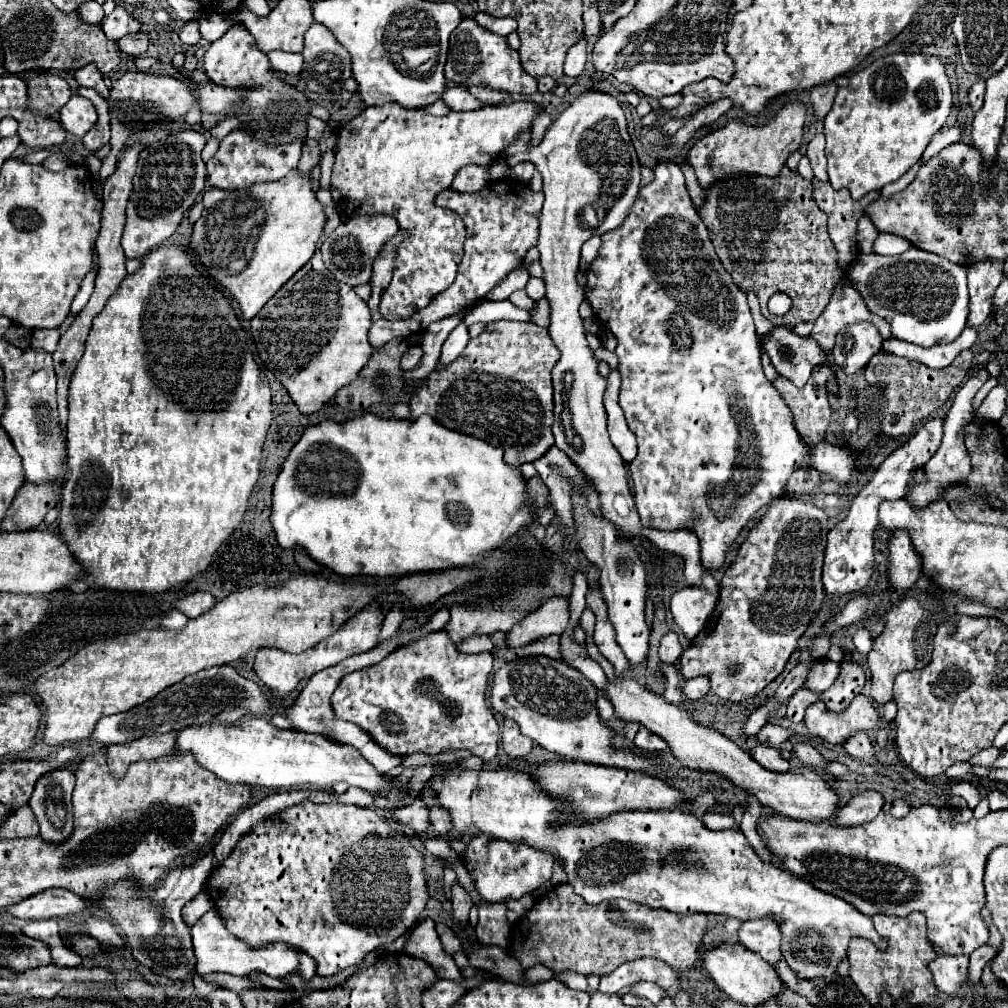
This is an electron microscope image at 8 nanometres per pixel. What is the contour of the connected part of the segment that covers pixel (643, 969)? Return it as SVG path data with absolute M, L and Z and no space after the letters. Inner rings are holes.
M634 959L630 963L624 963L610 975L604 975L600 979L598 991L602 993L618 993L626 985L638 983L638 981L652 981L658 983L662 989L670 989L678 983L678 975L668 963L662 963L658 959Z

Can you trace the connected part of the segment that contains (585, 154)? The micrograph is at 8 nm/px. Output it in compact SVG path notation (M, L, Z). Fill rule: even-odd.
M590 89L576 97L576 101L560 113L560 117L546 131L540 147L531 146L530 138L530 131L518 135L510 149L504 151L504 159L510 167L520 161L532 161L544 179L546 201L540 215L540 239L536 247L544 267L546 299L550 301L550 337L560 351L560 359L552 369L552 431L556 437L556 447L562 449L594 483L594 487L600 491L600 507L604 517L612 521L622 535L636 537L642 533L654 543L654 547L682 555L687 563L684 575L688 585L700 587L718 597L718 581L700 563L700 541L696 533L686 529L652 529L642 527L640 523L634 507L634 495L626 479L624 461L618 451L614 451L614 445L606 435L606 409L602 407L606 377L598 373L600 359L596 359L586 341L586 329L578 313L578 305L584 299L584 291L576 285L580 247L592 235L602 235L618 227L622 219L628 217L640 189L640 163L628 135L624 109L610 93Z

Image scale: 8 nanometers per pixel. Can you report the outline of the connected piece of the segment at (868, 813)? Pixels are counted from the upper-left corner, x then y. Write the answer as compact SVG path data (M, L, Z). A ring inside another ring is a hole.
M864 791L854 797L846 805L838 809L838 815L830 819L830 825L858 825L874 819L884 805L884 797L876 791Z

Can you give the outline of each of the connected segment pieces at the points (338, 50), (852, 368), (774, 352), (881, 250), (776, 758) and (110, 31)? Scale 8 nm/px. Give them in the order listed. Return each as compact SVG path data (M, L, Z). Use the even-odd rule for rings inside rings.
M312 23L312 27L304 35L304 69L302 69L302 79L308 87L308 91L316 95L332 95L340 93L344 87L344 81L352 77L352 59L350 53L334 39L334 35L320 23Z
M872 323L848 325L836 335L836 345L832 349L834 363L844 373L858 373L878 351L882 351L882 341L882 335Z
M774 327L762 335L760 351L766 353L774 369L796 387L804 387L812 369L826 361L826 353L812 339L798 337L786 327Z
M880 233L880 237L874 243L874 253L878 253L878 255L900 255L900 253L908 251L910 247L912 247L912 243L906 243L906 239L898 237L898 235Z
M758 745L754 751L752 751L752 757L764 767L764 769L770 769L770 771L788 771L790 769L790 763L780 755L778 749L774 747L768 747L768 745Z
M116 7L110 15L106 15L102 19L102 31L106 33L108 39L118 41L118 39L126 37L128 33L138 33L140 23L136 19L132 19L132 15L126 13L122 7Z

